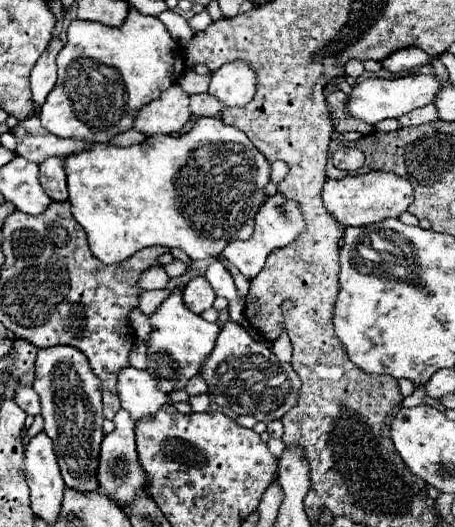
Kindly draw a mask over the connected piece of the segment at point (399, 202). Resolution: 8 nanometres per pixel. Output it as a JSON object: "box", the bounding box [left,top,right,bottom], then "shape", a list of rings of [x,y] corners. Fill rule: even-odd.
{"box":[323,171,413,225],"shape":[[[369,171],[365,175],[347,175],[343,179],[327,179],[323,187],[323,203],[331,215],[343,225],[369,225],[387,217],[399,217],[413,201],[411,183],[389,171]]]}

